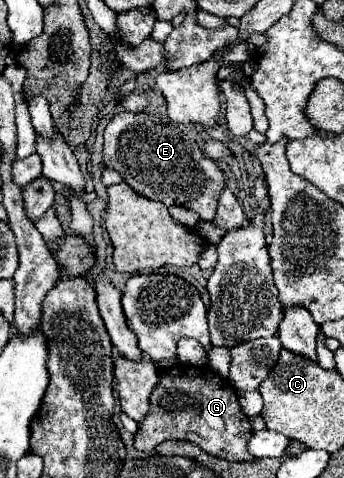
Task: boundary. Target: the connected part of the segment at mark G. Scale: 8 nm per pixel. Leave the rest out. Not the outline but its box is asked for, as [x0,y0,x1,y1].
[133,366,255,462]

